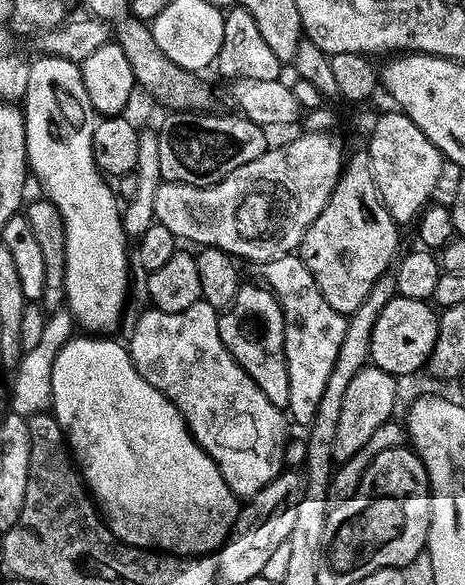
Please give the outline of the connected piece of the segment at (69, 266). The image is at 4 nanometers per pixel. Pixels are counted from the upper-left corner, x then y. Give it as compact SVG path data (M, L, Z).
M41 55L37 60L29 63L29 72L27 73L27 93L23 100L23 110L25 112L25 144L27 145L27 157L29 158L27 167L37 178L37 183L42 187L44 198L53 203L55 209L59 211L63 217L63 225L65 226L65 305L72 313L73 320L78 328L92 335L105 335L111 333L119 323L123 307L125 305L125 297L127 295L127 285L129 283L129 263L131 267L131 255L125 252L125 242L127 236L125 234L125 224L123 222L123 211L119 206L118 196L115 194L114 188L107 184L106 176L98 171L93 154L91 153L91 137L93 136L93 124L95 122L95 112L91 101L87 97L87 89L83 89L83 77L78 64L67 61L63 57L51 57L50 55Z

